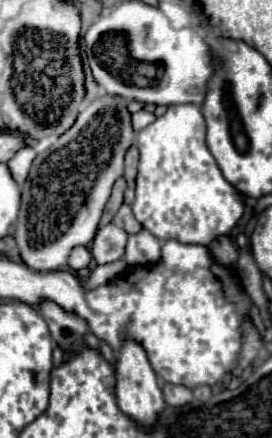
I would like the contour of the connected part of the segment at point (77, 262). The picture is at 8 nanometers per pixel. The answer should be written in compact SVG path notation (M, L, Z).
M77 246L77 248L73 248L73 252L69 254L69 268L71 268L71 270L85 268L85 266L89 266L89 262L91 262L91 252L89 252L85 246Z

